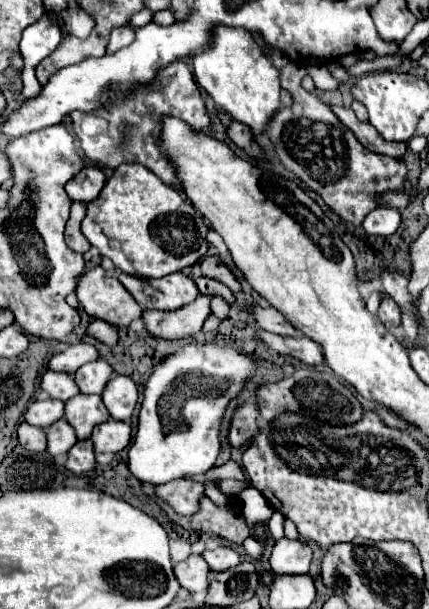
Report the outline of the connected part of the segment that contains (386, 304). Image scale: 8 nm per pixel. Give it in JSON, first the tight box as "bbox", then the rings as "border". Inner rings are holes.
{"bbox":[379,294,401,330],"border":[[[383,294],[381,298],[381,308],[379,308],[379,320],[383,322],[385,328],[393,330],[399,326],[399,320],[401,320],[401,310],[399,306],[393,302],[393,298],[389,298],[387,294]]]}

